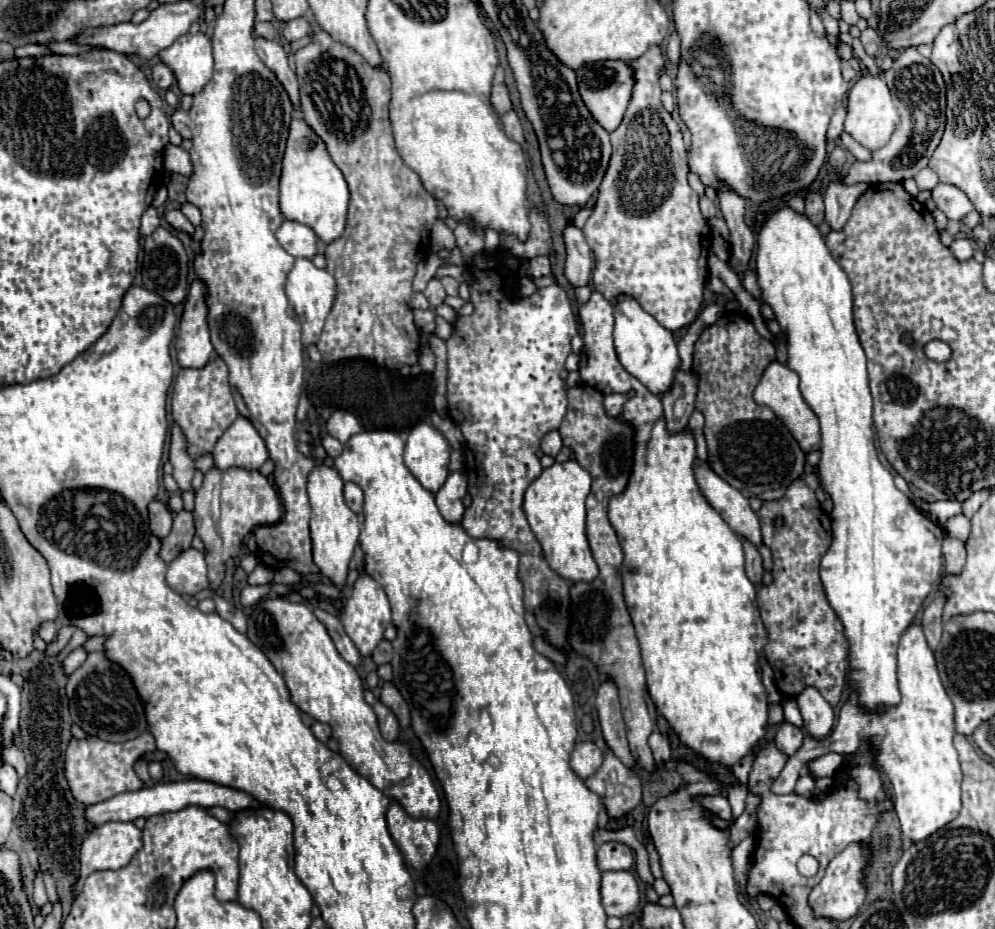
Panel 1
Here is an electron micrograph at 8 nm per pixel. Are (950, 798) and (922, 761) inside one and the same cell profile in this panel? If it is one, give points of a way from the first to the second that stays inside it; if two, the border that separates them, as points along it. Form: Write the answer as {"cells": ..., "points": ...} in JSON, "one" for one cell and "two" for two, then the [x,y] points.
{"cells":"one","points":[[927,778]]}

